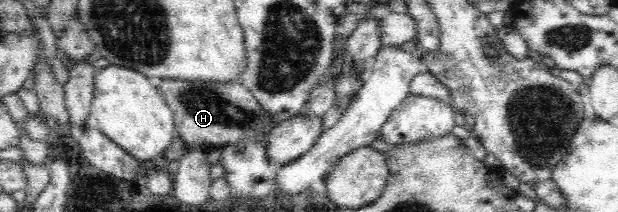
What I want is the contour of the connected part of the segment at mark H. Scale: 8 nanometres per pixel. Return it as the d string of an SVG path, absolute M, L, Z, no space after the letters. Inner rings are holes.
M162 80L157 90L172 109L175 131L188 149L200 149L208 154L216 148L248 141L260 141L265 149L272 129L276 126L274 114L264 110L240 81L234 84L215 84Z

